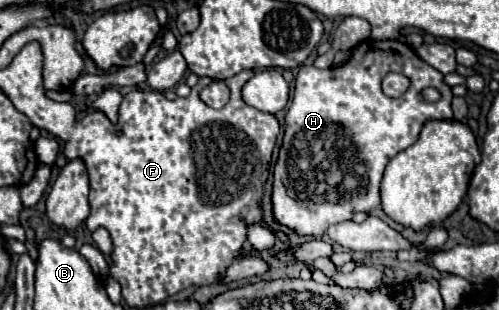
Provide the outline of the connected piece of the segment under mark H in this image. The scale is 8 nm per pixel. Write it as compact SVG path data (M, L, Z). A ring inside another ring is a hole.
M366 39L366 41L362 41L362 43L352 51L348 63L344 63L344 65L340 65L340 67L334 67L334 69L324 69L324 71L322 71L322 69L316 69L314 65L302 65L300 71L298 71L298 75L296 75L294 99L292 99L292 105L290 105L290 109L288 109L288 113L286 113L286 119L284 119L284 123L286 123L286 127L284 127L284 143L282 143L282 147L280 147L280 155L278 155L278 161L276 161L276 165L274 165L272 215L274 215L276 223L280 223L282 227L288 227L290 231L294 231L294 233L300 235L300 237L318 237L318 235L324 235L324 233L326 233L328 225L338 223L338 221L348 221L348 219L352 219L352 215L354 215L356 211L366 211L366 213L370 213L372 209L380 207L380 181L382 181L384 167L388 165L388 161L390 161L392 157L396 157L400 151L404 151L406 147L410 147L410 145L418 139L418 133L420 133L420 129L422 129L422 125L424 125L426 121L430 121L430 119L452 119L450 101L452 101L452 91L450 91L450 87L442 81L442 73L436 71L436 69L432 69L428 63L424 63L424 61L416 55L416 51L412 51L410 45L400 43L400 41L372 41L372 39ZM390 71L402 73L402 75L406 75L406 77L410 79L408 91L406 91L402 97L398 97L398 99L386 97L386 95L382 93L382 87L380 87L382 77L384 77L386 73L390 73ZM426 87L438 89L440 95L442 95L440 101L436 101L436 103L426 103L426 101L422 101L420 91L426 89Z

